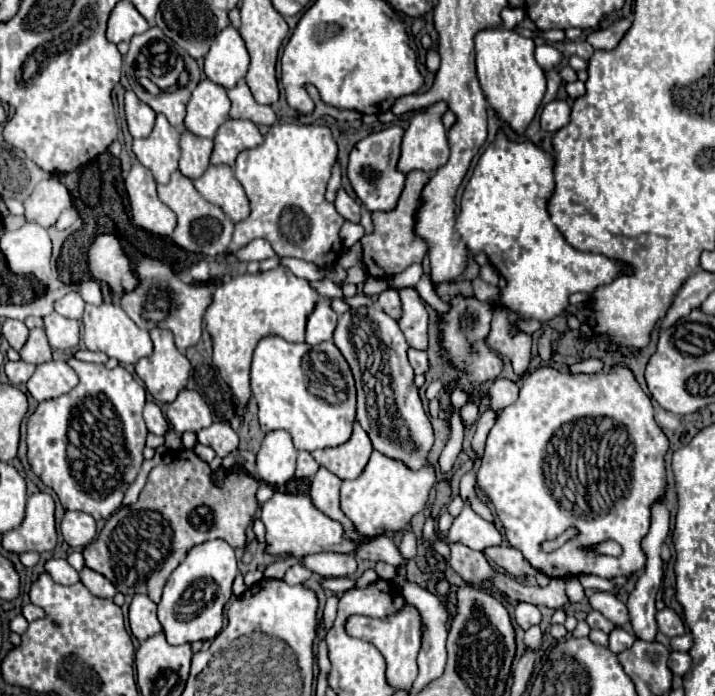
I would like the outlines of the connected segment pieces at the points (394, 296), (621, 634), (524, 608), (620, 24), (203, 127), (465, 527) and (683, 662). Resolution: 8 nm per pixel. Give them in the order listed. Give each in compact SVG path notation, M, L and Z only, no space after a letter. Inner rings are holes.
M388 287L386 291L382 291L382 293L378 295L376 303L378 303L380 309L382 309L384 313L388 313L392 319L400 319L402 309L400 309L400 297L398 297L398 291L396 291L396 289Z
M616 627L614 631L610 631L610 651L612 653L620 653L624 649L628 649L634 643L634 635L630 635L628 631L624 631L622 627Z
M518 603L516 611L514 611L514 617L516 617L516 623L522 629L528 629L530 625L538 625L540 623L540 611L532 603Z
M620 17L614 23L610 23L606 29L598 29L598 31L588 33L586 41L594 49L614 49L620 43L620 39L624 37L624 33L628 31L628 27L630 27L630 21L626 17Z
M204 79L192 91L184 127L194 135L212 139L218 127L228 119L228 111L230 99L226 95L226 89L212 83L210 79Z
M464 507L462 513L454 519L444 541L460 541L460 543L464 543L476 551L482 551L484 547L500 545L502 535L494 527L494 523L482 519L470 507Z
M672 651L668 667L674 675L684 675L690 669L690 655L688 653L680 653L680 651Z

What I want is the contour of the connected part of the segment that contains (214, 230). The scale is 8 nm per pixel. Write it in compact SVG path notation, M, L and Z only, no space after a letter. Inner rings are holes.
M176 171L170 179L170 183L166 185L158 185L158 197L162 203L166 203L178 217L178 227L172 233L172 239L176 245L192 251L192 253L202 253L202 255L222 255L230 241L232 241L232 229L234 223L222 213L220 207L204 201L200 197L200 193L194 189L192 181L188 177L184 177L180 171Z

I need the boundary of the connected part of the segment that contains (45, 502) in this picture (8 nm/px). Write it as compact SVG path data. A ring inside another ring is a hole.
M34 493L26 503L26 517L14 531L2 535L2 547L8 553L50 551L56 545L54 501L48 493Z

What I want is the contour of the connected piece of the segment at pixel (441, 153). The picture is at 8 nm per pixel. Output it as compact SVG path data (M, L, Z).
M446 103L430 105L426 113L414 115L408 121L402 147L400 147L400 159L398 159L398 171L410 173L410 171L424 171L434 173L448 161L448 141L446 141L446 129L440 121L440 115L444 113Z

